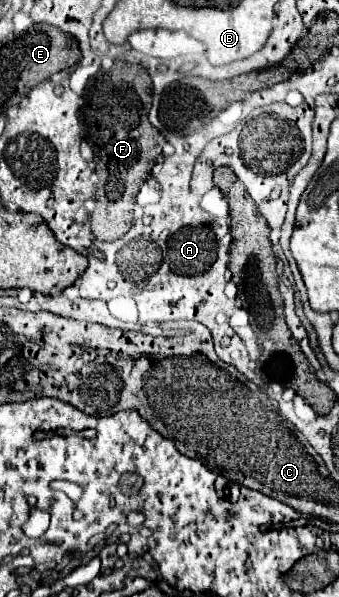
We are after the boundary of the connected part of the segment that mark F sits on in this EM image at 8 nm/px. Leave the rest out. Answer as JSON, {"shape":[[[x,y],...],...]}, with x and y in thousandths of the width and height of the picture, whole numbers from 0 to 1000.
{"shape":[[[339,101],[327,117],[263,134],[239,161],[245,224],[274,245],[280,288],[292,295],[280,318],[286,345],[268,358],[268,385],[286,402],[345,402],[392,379],[398,328],[475,261],[487,231],[434,198],[445,181],[445,157],[428,154],[434,144],[440,124],[422,111]]]}

